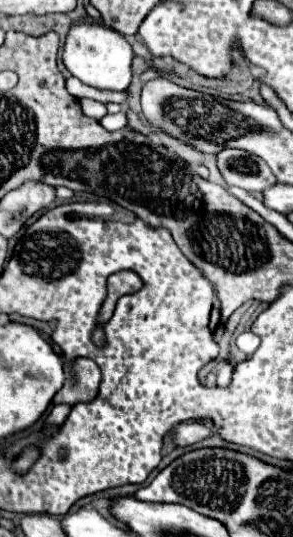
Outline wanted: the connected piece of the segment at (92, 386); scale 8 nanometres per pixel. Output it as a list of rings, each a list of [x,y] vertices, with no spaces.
[[[41,332],[43,338],[53,346],[53,350],[57,352],[57,356],[63,358],[63,366],[65,366],[65,386],[55,394],[53,404],[77,404],[77,402],[89,402],[95,398],[99,382],[101,382],[101,372],[99,366],[91,360],[91,358],[75,358],[75,360],[67,360],[65,354],[61,354],[61,348],[51,340],[51,336],[47,336],[45,332]]]

